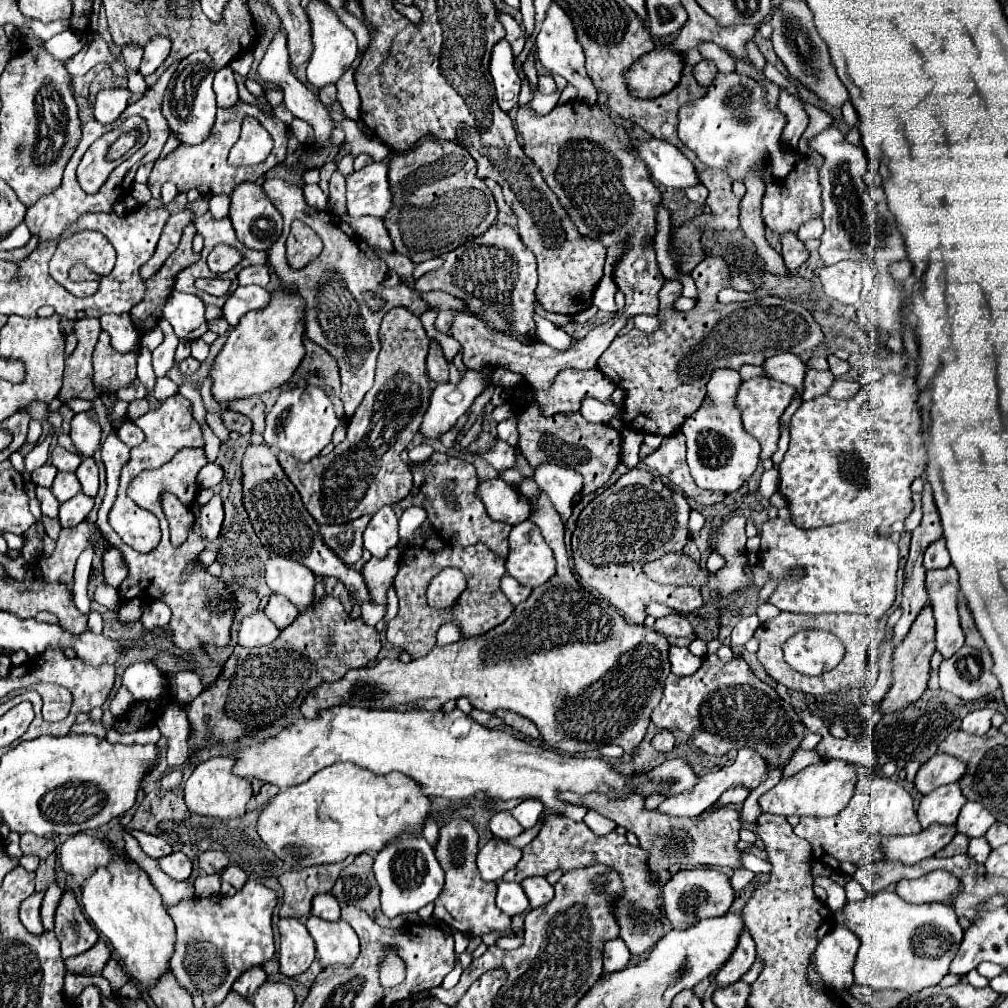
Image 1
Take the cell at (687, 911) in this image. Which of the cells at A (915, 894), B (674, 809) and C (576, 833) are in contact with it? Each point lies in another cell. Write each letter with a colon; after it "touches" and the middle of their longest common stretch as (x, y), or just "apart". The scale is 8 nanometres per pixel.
A: apart
B: apart
C: touches (661, 906)

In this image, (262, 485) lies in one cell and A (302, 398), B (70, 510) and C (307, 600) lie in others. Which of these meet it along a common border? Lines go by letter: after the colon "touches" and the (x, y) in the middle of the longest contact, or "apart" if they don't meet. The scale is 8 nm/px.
A: touches (270, 447)
B: apart
C: touches (296, 561)

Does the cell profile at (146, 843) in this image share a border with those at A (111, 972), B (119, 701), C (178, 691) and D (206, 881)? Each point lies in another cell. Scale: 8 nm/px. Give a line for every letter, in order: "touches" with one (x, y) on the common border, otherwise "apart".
A: apart
B: apart
C: apart
D: apart

